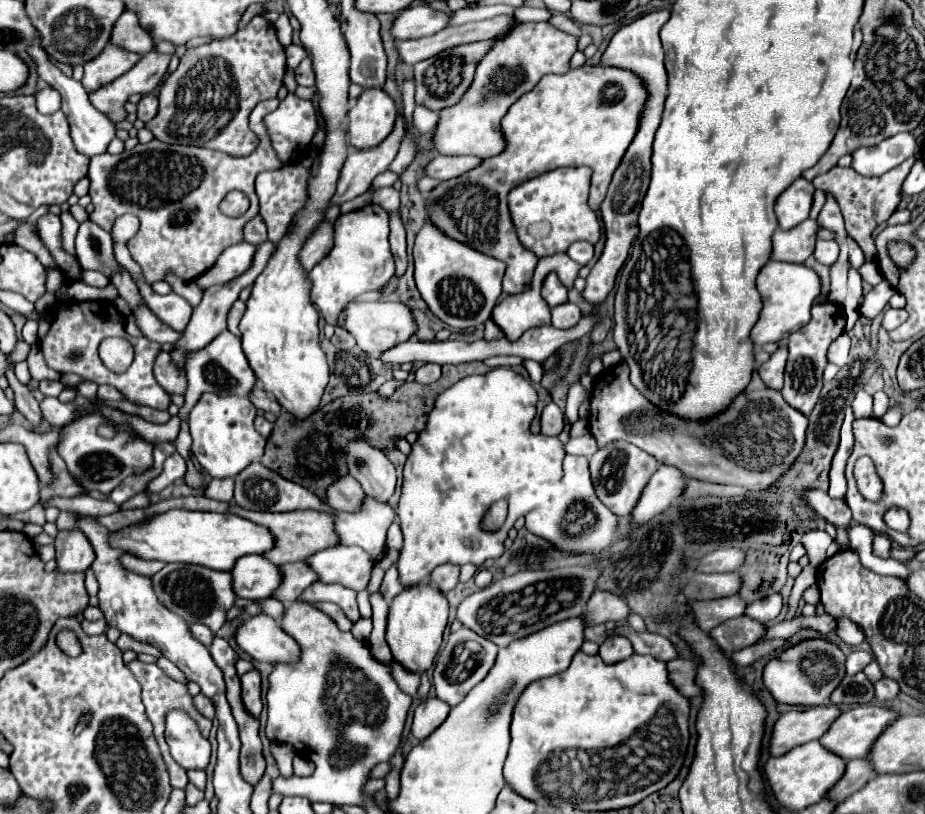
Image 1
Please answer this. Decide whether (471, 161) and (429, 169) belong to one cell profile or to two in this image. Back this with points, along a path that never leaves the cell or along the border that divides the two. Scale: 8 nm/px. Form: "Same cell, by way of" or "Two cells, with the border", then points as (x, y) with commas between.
Same cell, by way of (450, 163)

